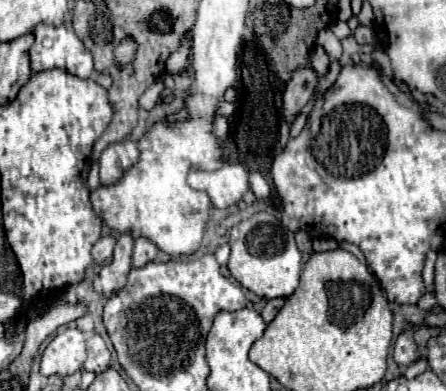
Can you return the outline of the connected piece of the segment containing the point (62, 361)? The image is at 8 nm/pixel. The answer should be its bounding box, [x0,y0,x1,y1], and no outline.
[40,329,86,375]

